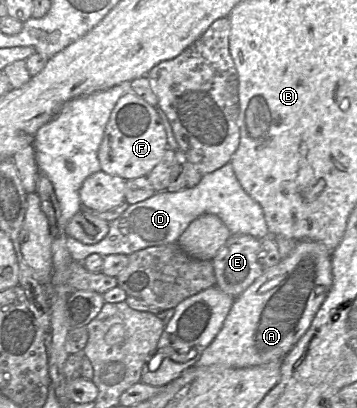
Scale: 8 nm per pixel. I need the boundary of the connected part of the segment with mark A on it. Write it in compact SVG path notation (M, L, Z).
M297 242L286 258L263 270L234 300L222 328L195 365L248 368L283 359L307 331L331 288L331 254L319 242Z

